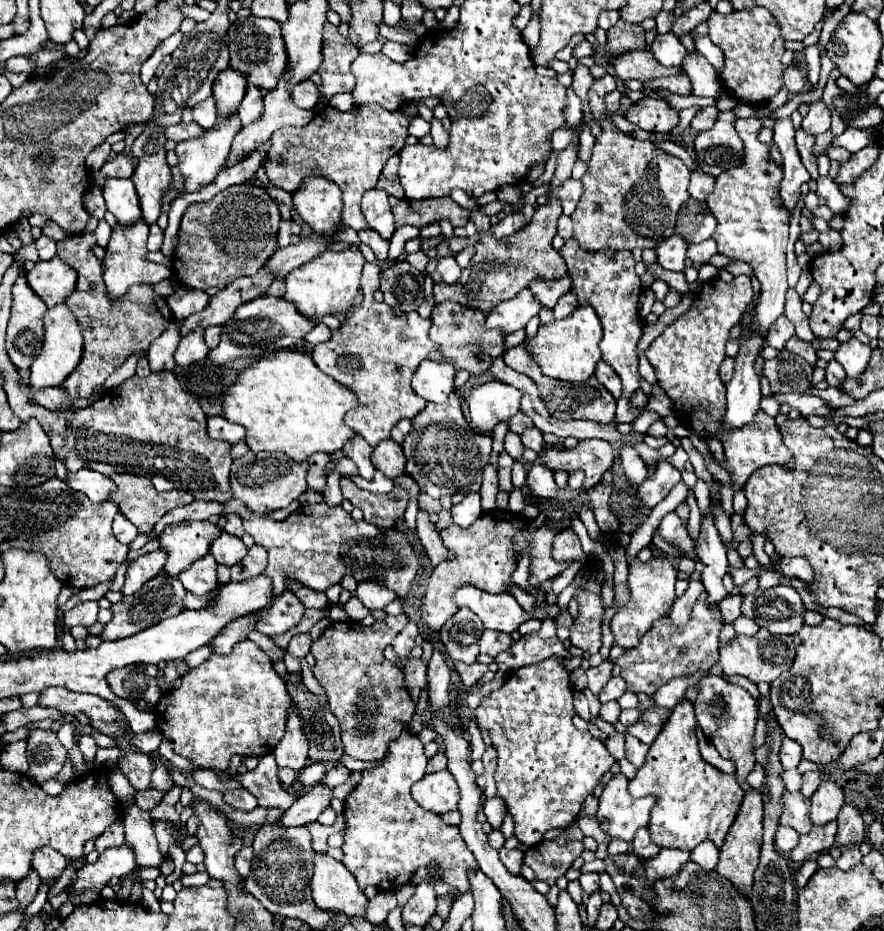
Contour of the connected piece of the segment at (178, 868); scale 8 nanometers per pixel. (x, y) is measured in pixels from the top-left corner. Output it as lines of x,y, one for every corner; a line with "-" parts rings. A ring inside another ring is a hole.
172,846
170,848
170,858
174,862
174,872
166,878
166,882
168,884
174,884
182,876
182,864
186,862
186,854
184,854
184,850
180,846

